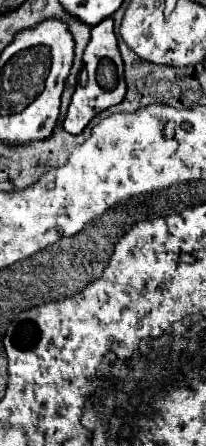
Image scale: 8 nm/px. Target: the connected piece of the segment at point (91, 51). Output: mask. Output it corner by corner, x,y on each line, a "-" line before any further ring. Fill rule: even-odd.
106,18
100,24
96,24
92,28
92,40
84,50
84,68
88,72
88,82
86,86
78,86
72,102
68,106
68,114
64,120
64,130
70,134
80,134
84,130
84,126
102,110
120,104
124,100
126,94
126,82
124,82
124,74
122,74
122,58
118,52
118,42
114,36
114,20

